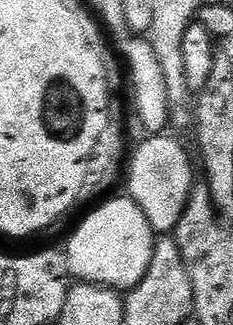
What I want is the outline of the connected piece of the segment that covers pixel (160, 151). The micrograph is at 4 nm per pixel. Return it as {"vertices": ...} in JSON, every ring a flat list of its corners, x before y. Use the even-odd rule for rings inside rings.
{"vertices":[[148,136,148,139,136,150,136,155,131,155,126,166,126,182,128,178,128,190,132,201,142,208,150,228,160,236,168,236,175,231,178,220,188,203,188,197,192,194,194,179,192,179,192,162,188,159,188,154,172,138,168,136]]}

